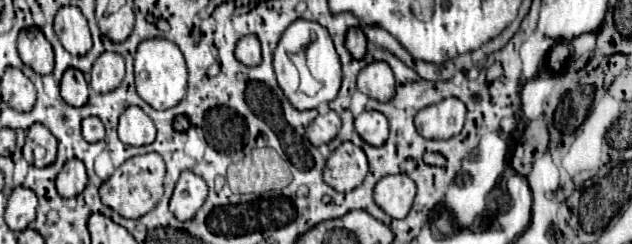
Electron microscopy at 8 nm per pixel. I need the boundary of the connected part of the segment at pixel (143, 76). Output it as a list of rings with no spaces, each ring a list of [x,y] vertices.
[[[150,38],[138,44],[138,52],[134,56],[134,74],[136,74],[136,92],[156,110],[166,110],[176,106],[186,94],[188,68],[182,50],[166,38]]]

